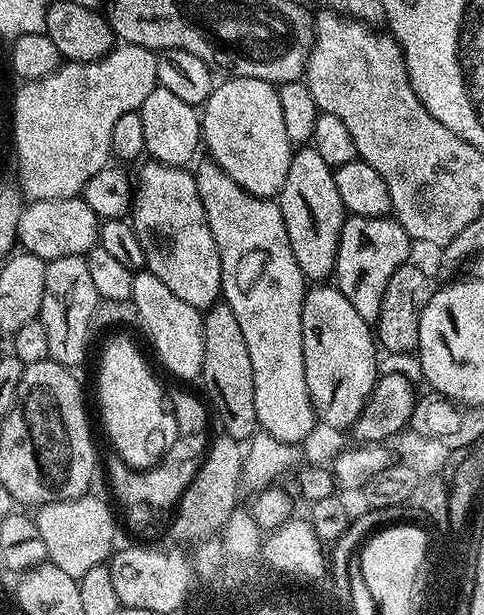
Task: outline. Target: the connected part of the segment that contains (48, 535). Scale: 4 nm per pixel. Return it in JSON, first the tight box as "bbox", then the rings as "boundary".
{"bbox":[33,492,115,579],"boundary":[[[87,492],[79,498],[49,502],[46,506],[37,507],[33,515],[40,540],[44,540],[47,559],[56,564],[56,568],[61,568],[63,572],[68,572],[68,576],[77,579],[82,578],[84,572],[103,565],[115,549],[114,514],[92,495],[93,493]]]}

